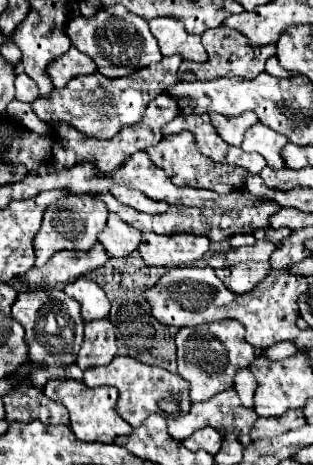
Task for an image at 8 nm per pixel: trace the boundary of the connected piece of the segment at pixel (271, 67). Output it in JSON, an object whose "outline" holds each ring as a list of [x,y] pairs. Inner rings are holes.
{"outline":[[[273,56],[269,61],[266,61],[265,71],[267,73],[271,73],[273,77],[279,77],[279,79],[289,79],[289,77],[293,77],[293,75],[295,75],[295,73],[291,73],[291,71],[285,71],[285,69],[281,69],[281,67],[279,67],[277,56]]]}

